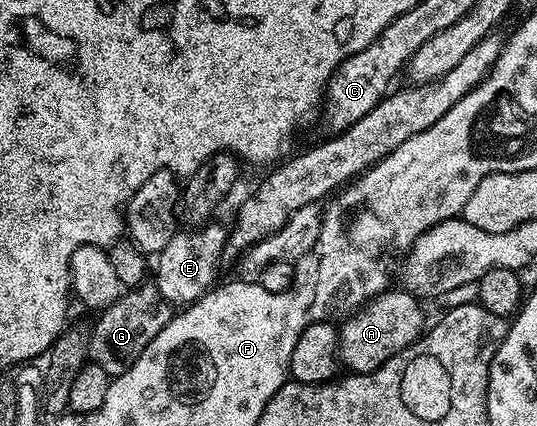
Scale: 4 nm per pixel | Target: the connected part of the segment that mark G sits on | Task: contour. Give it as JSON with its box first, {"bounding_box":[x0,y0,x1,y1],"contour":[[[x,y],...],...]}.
{"bounding_box":[87,283,173,375],"contour":[[[144,283],[128,288],[119,300],[102,310],[89,329],[87,352],[90,360],[100,365],[108,375],[118,375],[134,363],[137,355],[153,343],[157,331],[165,327],[173,316],[173,306],[164,299],[154,283]]]}

